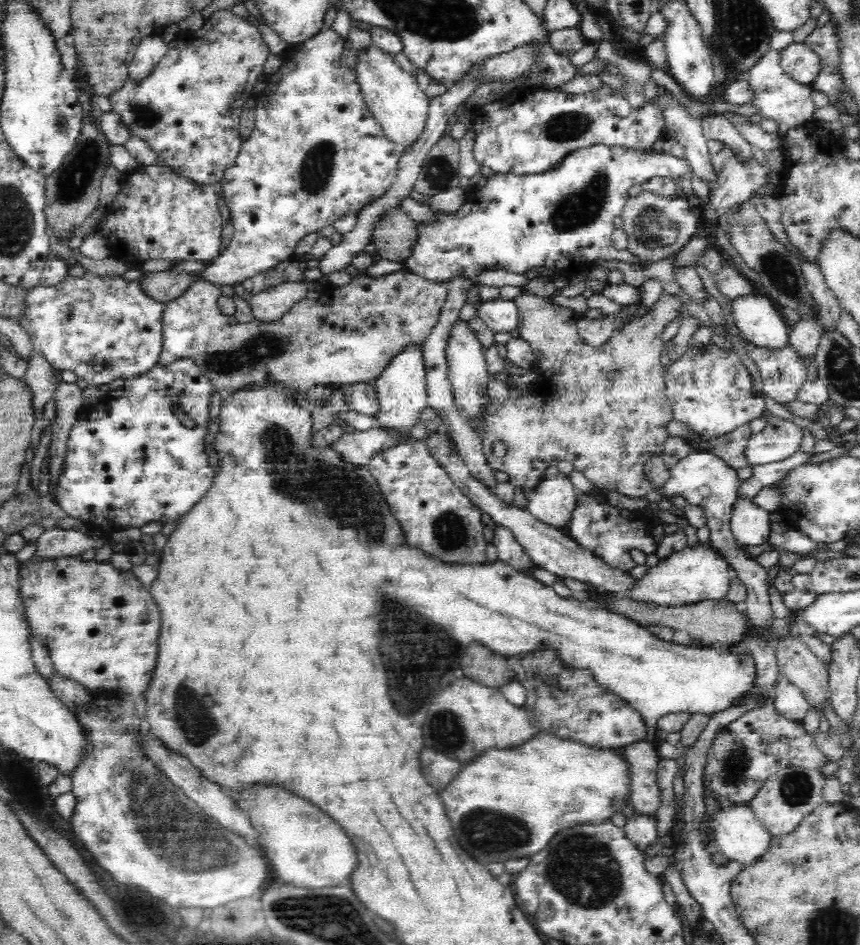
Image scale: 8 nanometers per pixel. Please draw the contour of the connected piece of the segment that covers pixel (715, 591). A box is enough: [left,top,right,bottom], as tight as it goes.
[623,546,732,608]

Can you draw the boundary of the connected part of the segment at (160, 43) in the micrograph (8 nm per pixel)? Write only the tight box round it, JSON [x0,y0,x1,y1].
[128,34,168,80]

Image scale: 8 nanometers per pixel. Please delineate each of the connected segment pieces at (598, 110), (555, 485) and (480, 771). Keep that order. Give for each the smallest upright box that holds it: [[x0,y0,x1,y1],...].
[[472,82,664,175],[527,473,576,530],[438,731,631,865]]

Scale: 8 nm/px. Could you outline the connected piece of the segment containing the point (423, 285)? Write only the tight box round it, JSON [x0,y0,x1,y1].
[158,268,446,393]

